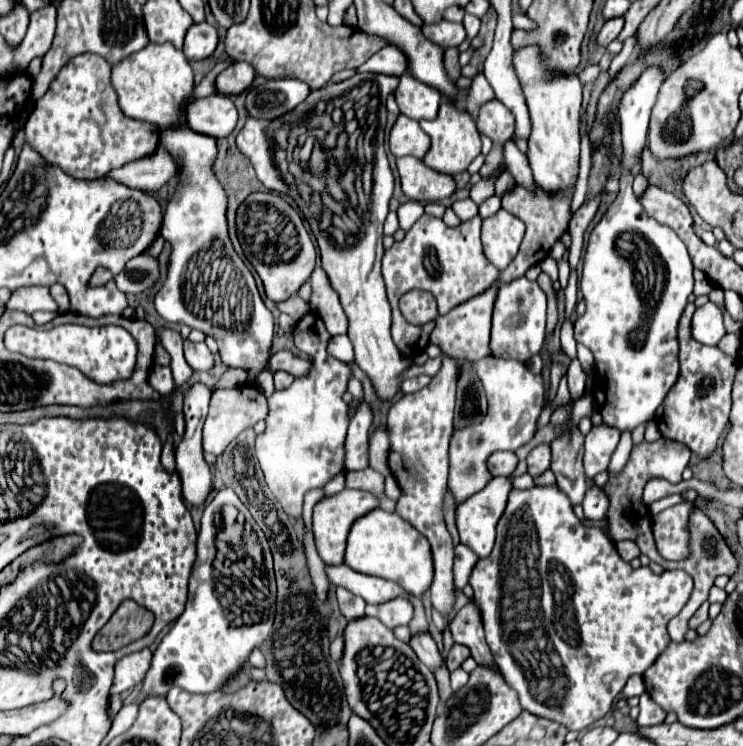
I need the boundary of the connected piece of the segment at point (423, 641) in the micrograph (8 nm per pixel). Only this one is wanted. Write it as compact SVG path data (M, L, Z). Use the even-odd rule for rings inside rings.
M429 630L411 634L409 646L415 650L415 654L419 656L419 660L425 662L429 668L437 668L437 666L441 664L441 654L439 654L437 644L435 644L435 640L431 638Z

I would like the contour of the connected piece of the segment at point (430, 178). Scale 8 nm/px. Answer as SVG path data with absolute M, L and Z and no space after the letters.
M397 158L401 186L407 198L419 202L437 202L455 192L455 180L449 174L439 174L427 168L419 158Z

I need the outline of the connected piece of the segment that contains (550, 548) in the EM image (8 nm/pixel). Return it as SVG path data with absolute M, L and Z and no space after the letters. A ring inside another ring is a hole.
M533 486L529 490L517 490L517 488L511 490L507 508L497 524L495 548L487 558L483 558L475 564L469 584L473 588L471 602L479 608L487 644L495 656L495 662L497 662L505 682L519 694L521 708L535 716L555 720L555 722L567 726L569 730L585 730L593 722L603 718L611 710L617 694L623 690L627 680L633 674L643 674L657 660L657 656L671 642L671 638L667 634L667 622L681 612L681 608L687 604L691 590L693 590L693 580L685 570L667 570L661 576L657 576L649 568L641 566L639 570L635 570L635 568L631 568L631 564L623 562L615 550L615 544L601 532L601 528L587 528L579 522L569 498L565 498L565 494L557 486Z

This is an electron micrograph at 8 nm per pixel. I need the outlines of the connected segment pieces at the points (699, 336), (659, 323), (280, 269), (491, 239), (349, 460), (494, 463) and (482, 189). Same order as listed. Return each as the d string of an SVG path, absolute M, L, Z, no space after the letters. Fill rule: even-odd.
M713 302L697 308L691 320L691 336L707 346L717 346L719 340L725 336L723 326L723 312Z
M625 172L617 198L589 236L583 256L583 276L579 282L587 312L575 320L575 340L587 346L595 356L593 398L599 404L603 422L621 432L653 420L655 410L675 384L679 376L677 322L687 304L687 296L693 292L693 264L685 244L671 228L645 214L631 190L631 182L633 176Z
M255 192L237 208L237 238L247 260L263 280L265 294L273 302L281 302L297 294L315 268L315 244L303 224L303 218L279 194Z
M503 208L495 216L485 218L481 240L487 260L495 264L499 270L507 268L507 264L515 258L519 250L523 234L525 234L525 224L511 212L505 212Z
M361 404L359 412L349 424L347 442L345 442L345 470L365 470L367 464L367 442L369 442L369 430L373 424L373 414L367 404Z
M493 452L489 456L489 472L493 476L509 476L517 466L517 456L513 452Z
M483 178L481 182L477 182L477 184L471 188L471 198L473 198L477 204L481 204L485 198L489 198L489 196L493 196L493 194L495 194L495 180Z

